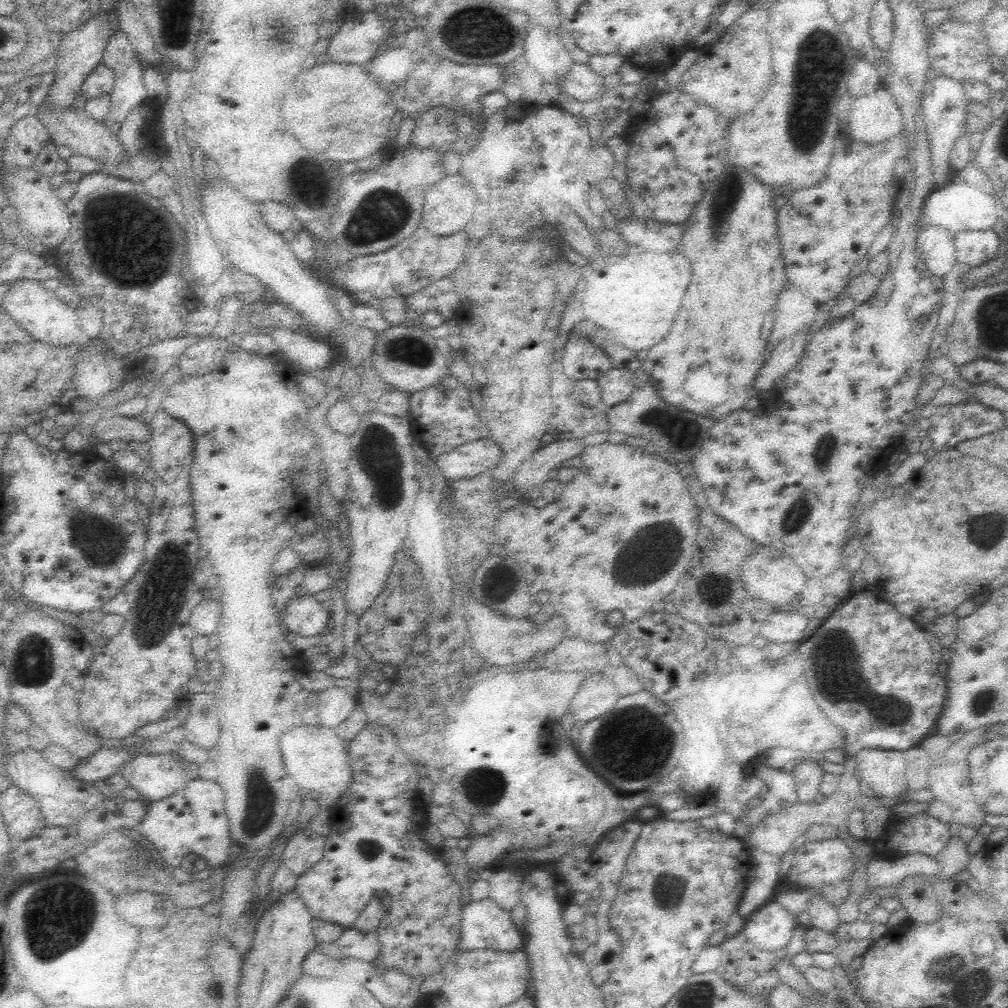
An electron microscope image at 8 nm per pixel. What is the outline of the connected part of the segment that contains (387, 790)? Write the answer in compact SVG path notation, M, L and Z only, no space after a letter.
M368 722L366 726L362 728L362 732L347 745L347 749L349 754L348 762L350 770L352 770L352 782L350 782L350 786L345 786L345 788L340 791L340 799L337 801L337 806L330 812L322 825L323 831L325 832L323 857L309 870L299 875L295 891L302 900L304 900L304 904L308 907L308 910L315 919L343 926L347 931L351 931L354 928L354 922L364 910L368 900L370 900L373 895L383 895L387 900L387 910L386 916L382 918L382 922L380 922L378 928L376 928L380 945L382 945L380 956L378 956L375 961L377 962L378 972L386 969L400 969L400 971L404 971L404 973L412 976L412 978L419 983L432 983L438 979L436 972L440 972L444 964L458 953L457 942L461 937L462 907L468 891L450 874L444 859L441 857L439 850L440 843L434 840L429 834L432 814L424 796L425 784L423 772L404 755L404 752L400 751L399 741L396 737L386 726Z

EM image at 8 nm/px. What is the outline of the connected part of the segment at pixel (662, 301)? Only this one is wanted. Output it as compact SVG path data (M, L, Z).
M678 252L628 254L614 264L592 270L584 300L577 306L584 306L586 319L606 330L609 337L616 340L616 345L622 344L630 350L648 350L668 334L690 278L690 262Z

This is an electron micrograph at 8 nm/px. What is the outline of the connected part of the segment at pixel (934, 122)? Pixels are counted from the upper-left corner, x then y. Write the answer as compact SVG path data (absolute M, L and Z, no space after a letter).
M930 76L926 84L923 86L922 95L922 109L925 111L923 115L923 123L925 124L927 135L931 149L932 161L932 176L935 188L943 188L946 184L956 181L959 177L958 174L951 168L949 161L950 151L953 149L954 144L962 134L967 133L966 130L966 114L968 114L968 104L970 101L966 97L966 93L962 88L962 83L954 79L944 79L943 77Z

